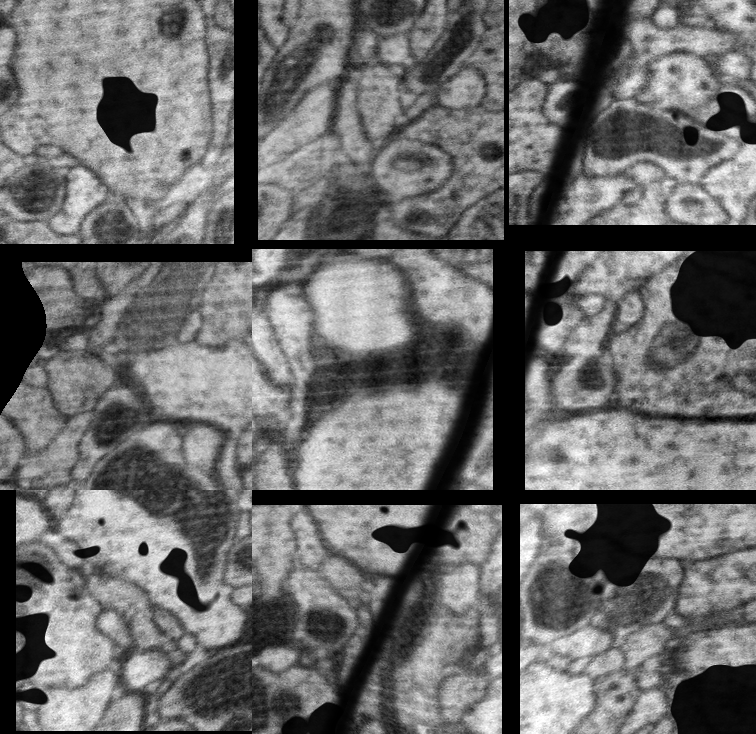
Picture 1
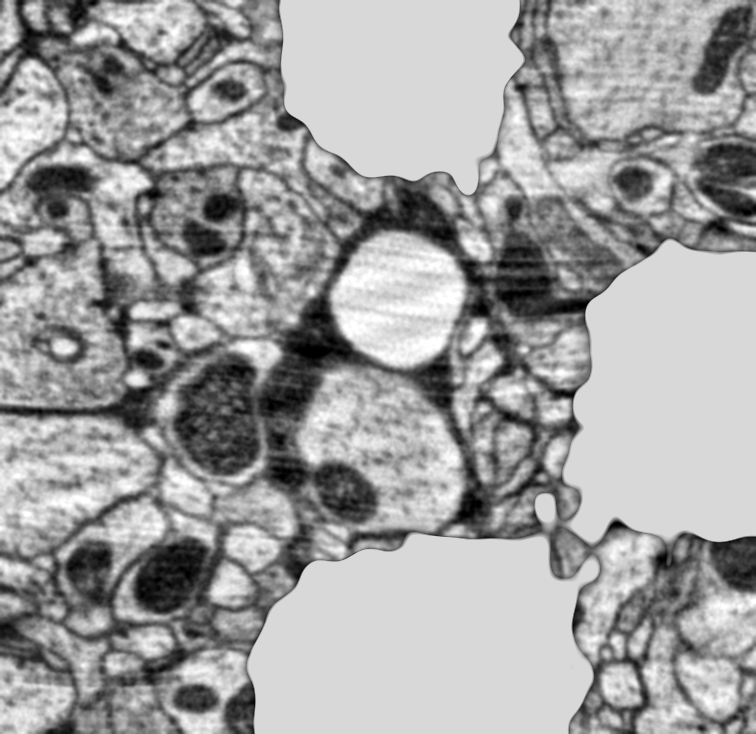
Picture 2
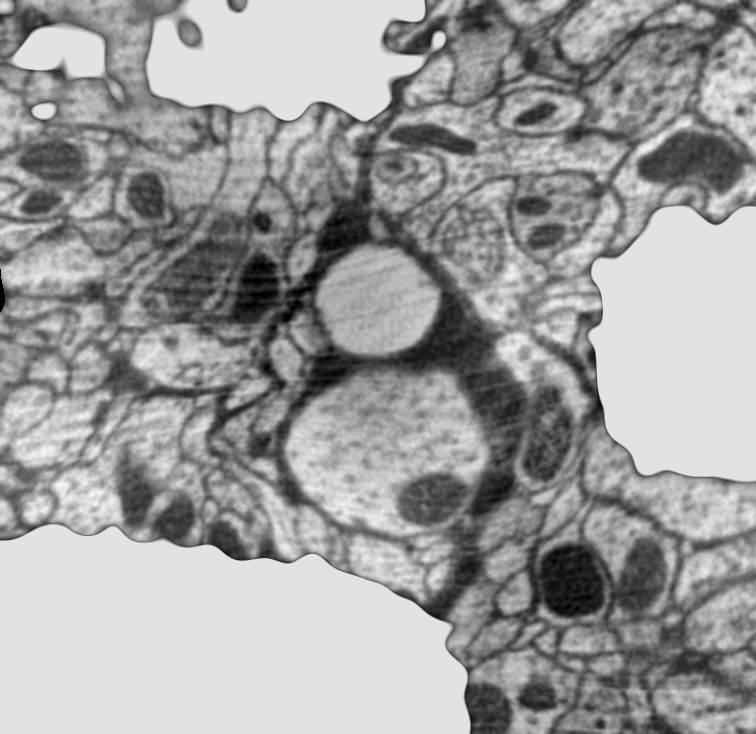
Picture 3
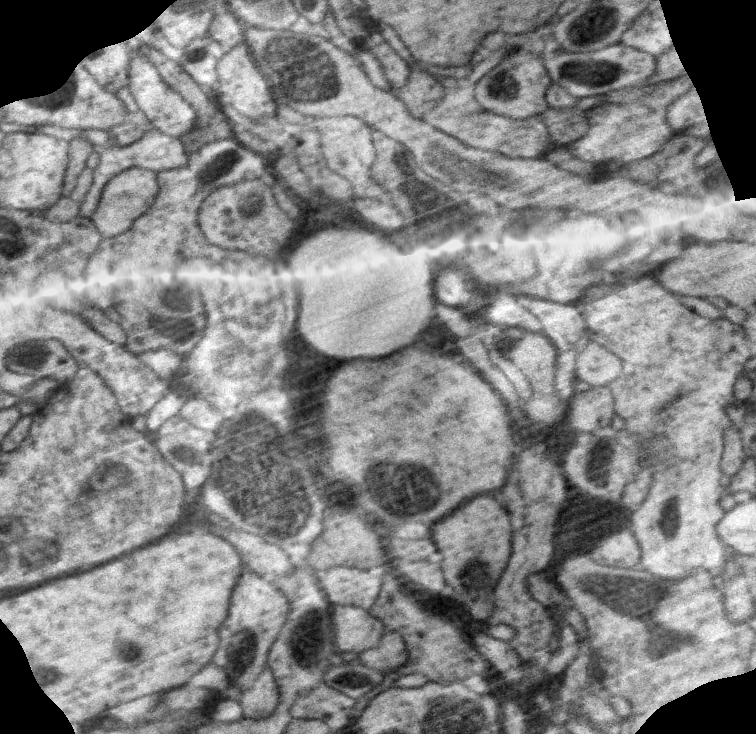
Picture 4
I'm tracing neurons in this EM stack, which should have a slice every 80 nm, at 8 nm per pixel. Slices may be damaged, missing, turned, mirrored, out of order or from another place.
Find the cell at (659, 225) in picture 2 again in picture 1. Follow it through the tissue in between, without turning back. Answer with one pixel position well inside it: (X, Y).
(80, 267)

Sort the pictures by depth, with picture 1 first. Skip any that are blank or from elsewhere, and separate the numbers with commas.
1, 3, 2, 4

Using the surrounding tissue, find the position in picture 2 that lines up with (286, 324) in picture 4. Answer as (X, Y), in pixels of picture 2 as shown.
(312, 284)

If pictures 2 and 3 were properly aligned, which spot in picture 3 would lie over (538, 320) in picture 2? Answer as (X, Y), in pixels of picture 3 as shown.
(240, 327)

